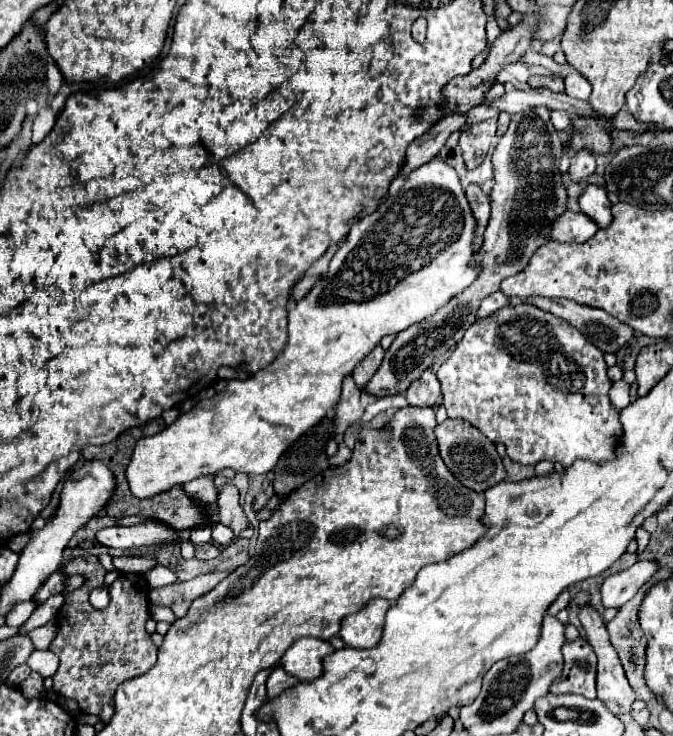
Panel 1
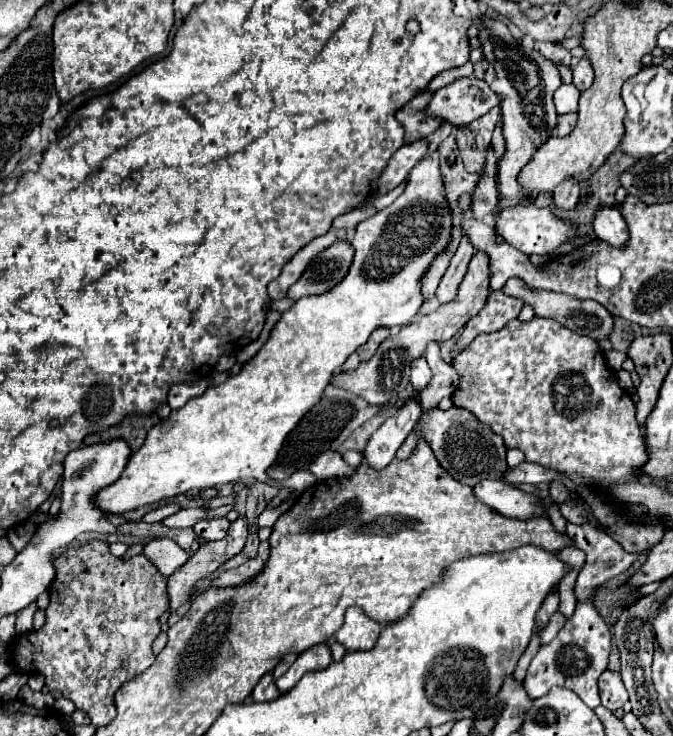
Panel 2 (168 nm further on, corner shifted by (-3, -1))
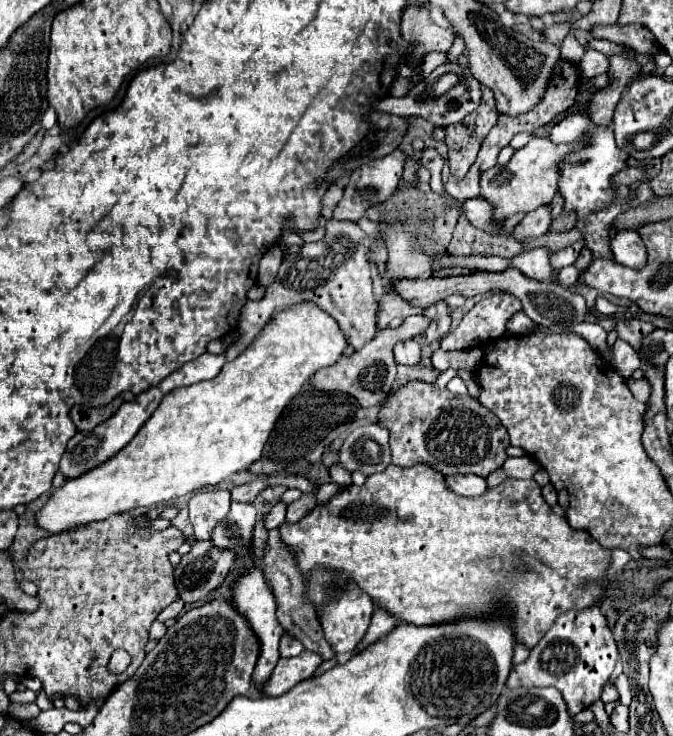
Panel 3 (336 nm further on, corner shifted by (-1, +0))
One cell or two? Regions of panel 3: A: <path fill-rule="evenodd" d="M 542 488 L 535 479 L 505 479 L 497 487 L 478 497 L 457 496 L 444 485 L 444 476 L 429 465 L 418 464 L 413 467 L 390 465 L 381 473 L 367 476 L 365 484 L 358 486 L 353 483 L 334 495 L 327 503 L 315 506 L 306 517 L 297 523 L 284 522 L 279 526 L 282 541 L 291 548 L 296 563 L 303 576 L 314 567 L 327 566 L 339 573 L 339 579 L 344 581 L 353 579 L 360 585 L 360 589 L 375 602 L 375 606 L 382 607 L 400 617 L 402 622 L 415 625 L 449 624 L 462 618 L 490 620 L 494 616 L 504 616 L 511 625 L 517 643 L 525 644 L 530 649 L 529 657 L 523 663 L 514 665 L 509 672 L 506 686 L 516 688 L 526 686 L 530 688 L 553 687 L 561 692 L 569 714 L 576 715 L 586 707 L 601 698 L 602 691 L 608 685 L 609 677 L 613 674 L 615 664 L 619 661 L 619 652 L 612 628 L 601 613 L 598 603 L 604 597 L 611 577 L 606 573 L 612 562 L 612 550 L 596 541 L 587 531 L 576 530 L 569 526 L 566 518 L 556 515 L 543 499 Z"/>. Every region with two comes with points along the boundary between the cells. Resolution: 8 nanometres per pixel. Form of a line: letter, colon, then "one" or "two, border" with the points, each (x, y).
A: two, border (597, 606), (570, 609), (563, 612), (530, 650)

